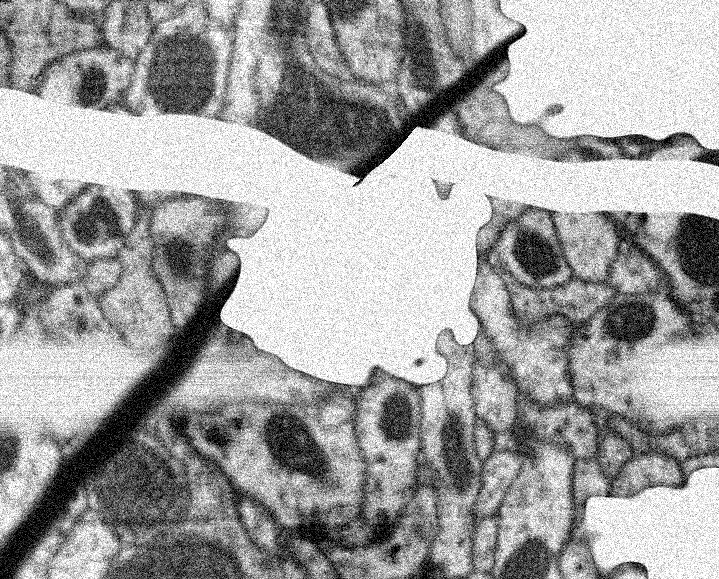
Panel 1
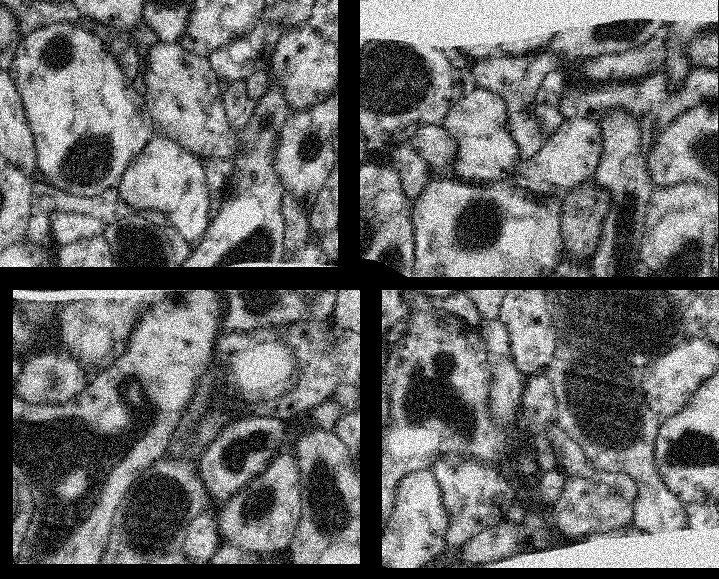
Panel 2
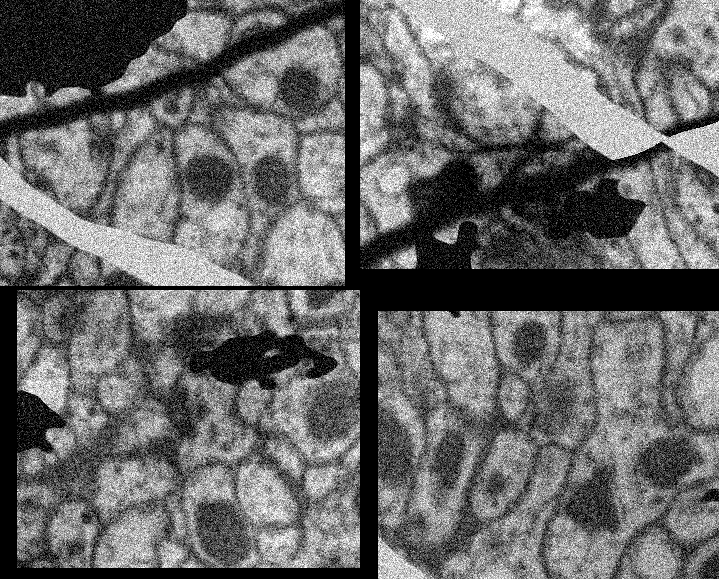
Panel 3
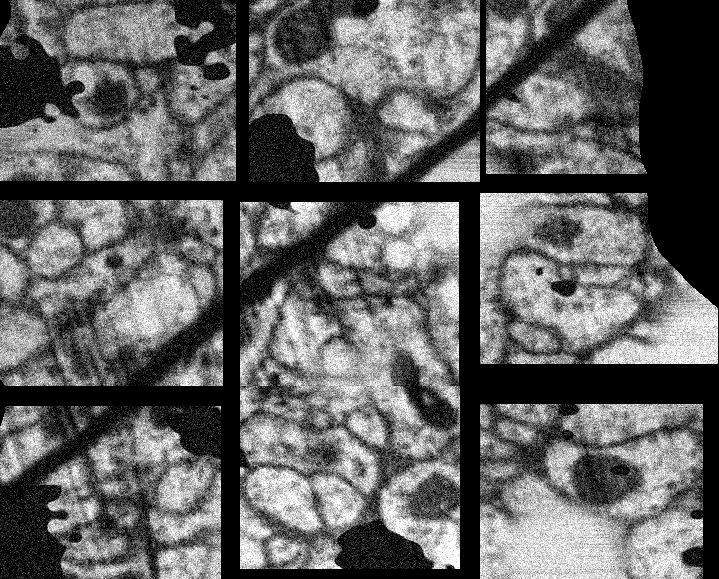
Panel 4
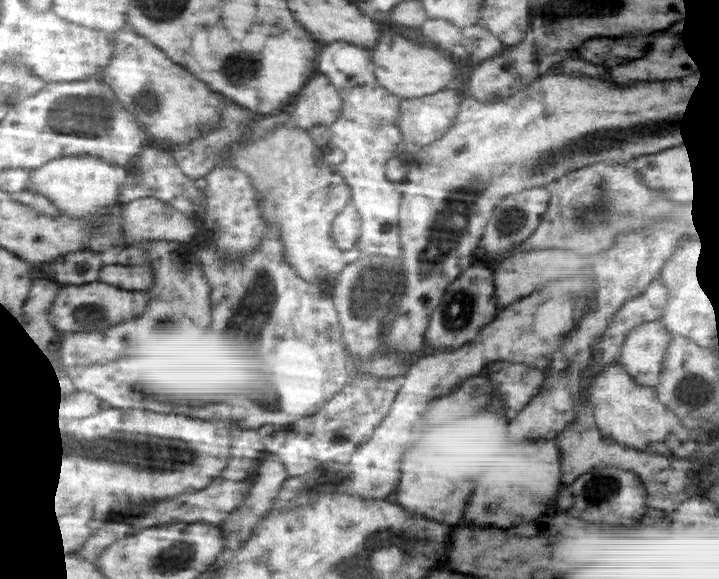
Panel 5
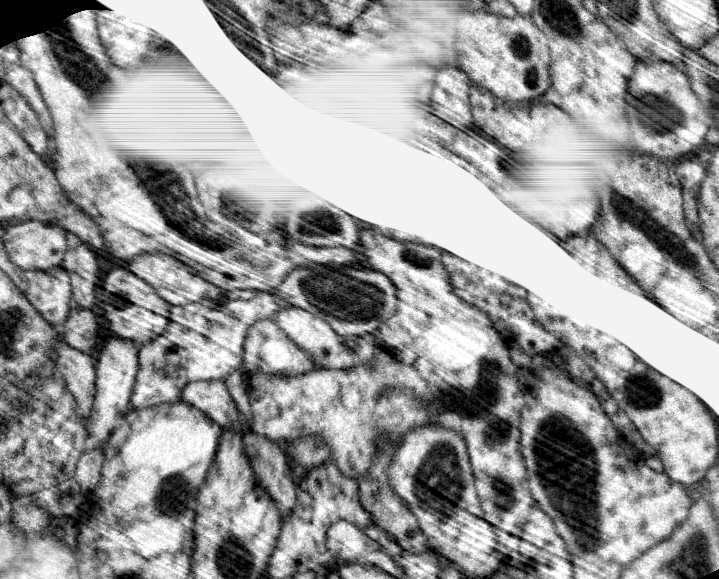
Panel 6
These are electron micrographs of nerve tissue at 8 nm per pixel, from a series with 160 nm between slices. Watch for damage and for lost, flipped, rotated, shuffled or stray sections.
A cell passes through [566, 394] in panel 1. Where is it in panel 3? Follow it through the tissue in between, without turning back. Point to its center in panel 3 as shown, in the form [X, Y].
[201, 36]

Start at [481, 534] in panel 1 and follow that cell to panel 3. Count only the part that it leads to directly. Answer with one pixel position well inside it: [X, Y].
[85, 268]

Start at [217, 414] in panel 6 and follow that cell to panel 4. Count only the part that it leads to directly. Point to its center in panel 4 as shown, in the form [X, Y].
[266, 439]

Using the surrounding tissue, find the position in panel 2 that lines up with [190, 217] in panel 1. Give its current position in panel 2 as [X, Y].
[164, 448]

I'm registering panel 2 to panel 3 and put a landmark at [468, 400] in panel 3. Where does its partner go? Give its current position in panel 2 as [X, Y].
[246, 532]

